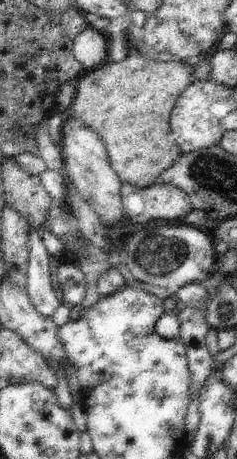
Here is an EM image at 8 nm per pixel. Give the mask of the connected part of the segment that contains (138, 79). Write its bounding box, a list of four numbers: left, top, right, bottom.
[71,50,195,189]

